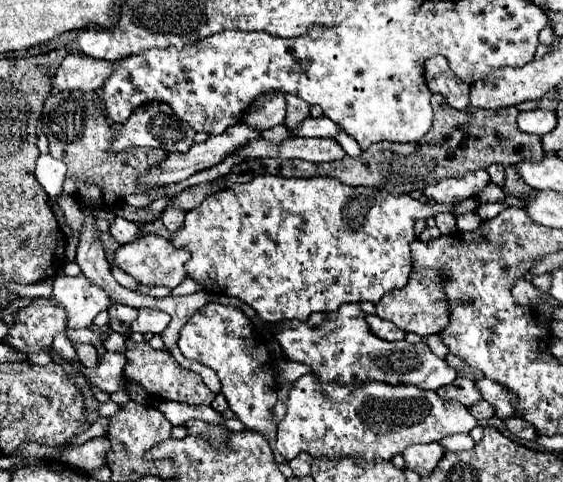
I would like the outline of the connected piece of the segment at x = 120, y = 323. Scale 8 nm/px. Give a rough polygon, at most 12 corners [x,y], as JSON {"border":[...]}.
{"border":[[109,307],[109,327],[123,333],[137,319],[137,309]]}

